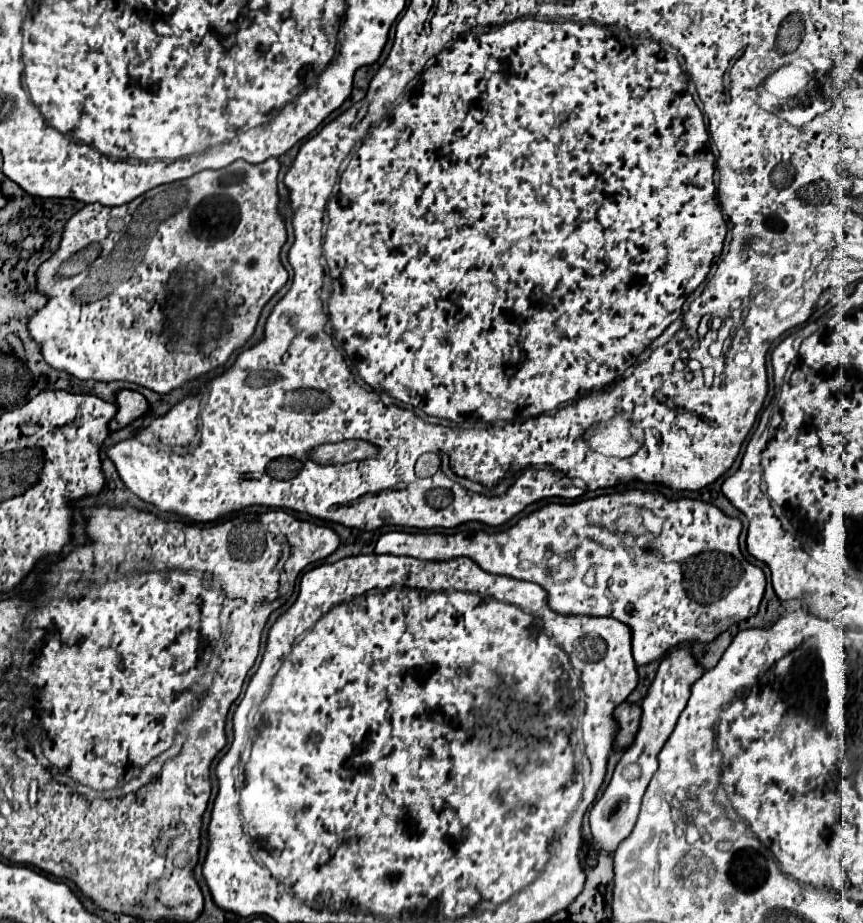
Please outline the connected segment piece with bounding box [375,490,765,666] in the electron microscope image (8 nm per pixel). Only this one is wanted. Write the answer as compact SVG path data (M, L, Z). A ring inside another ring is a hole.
M625 490L625 492L615 492L615 494L603 494L603 496L599 496L599 498L593 498L593 500L583 500L583 502L575 502L575 504L555 504L555 502L551 502L551 504L545 504L545 506L543 506L543 508L539 508L539 510L535 510L535 512L531 512L531 514L527 514L527 516L523 516L523 518L521 518L521 520L519 520L519 522L517 522L517 524L515 524L515 526L511 526L511 528L507 528L507 530L501 530L501 532L483 532L483 530L481 530L481 532L475 532L475 534L469 534L469 536L465 536L465 532L457 532L457 534L441 534L441 532L435 532L435 534L433 534L433 532L403 532L403 530L393 530L393 532L387 532L387 534L383 534L383 536L381 536L381 538L379 538L379 540L377 540L377 546L375 546L375 554L395 554L395 556L413 556L413 558L421 558L421 560L449 560L449 558L455 558L455 556L467 556L467 558L471 558L471 560L475 560L475 562L477 562L477 564L479 564L479 566L481 566L481 568L483 568L483 570L485 570L485 572L491 572L491 574L505 574L505 576L511 576L511 578L519 578L519 580L529 580L529 582L535 582L535 584L539 584L539 586L541 586L541 588L543 588L543 590L545 590L545 592L547 592L547 604L549 604L549 608L553 608L553 610L555 610L555 612L559 612L559 614L563 614L563 616L611 616L611 618L615 618L615 620L619 620L619 622L623 622L623 624L627 624L627 626L631 626L631 632L633 632L633 658L635 658L635 662L637 662L637 664L639 664L639 666L647 666L647 664L651 664L651 662L657 662L657 660L661 660L661 658L663 658L663 656L665 656L665 654L667 654L667 652L669 652L669 650L673 650L673 648L675 648L675 646L679 646L679 644L685 644L685 642L713 642L713 640L715 640L715 638L717 638L717 636L719 636L719 634L721 634L721 632L725 632L725 630L727 630L727 628L729 628L729 626L733 626L733 624L737 624L737 622L741 622L741 620L747 620L747 618L751 618L751 616L755 616L755 614L757 614L757 610L759 610L759 604L761 604L761 598L763 598L763 592L765 592L765 574L763 574L763 570L761 570L761 568L759 568L759 566L755 566L755 564L749 564L749 562L747 562L747 560L745 560L745 556L743 556L743 554L741 554L741 550L739 550L739 534L741 534L741 522L739 522L739 520L737 520L737 518L731 518L731 516L727 516L727 514L723 514L723 512L721 512L721 510L719 510L719 508L717 508L717 506L713 506L713 504L707 504L707 502L701 502L701 500L695 500L695 498L679 498L679 500L671 500L671 498L667 498L667 496L663 496L663 494L661 494L661 492L657 492L657 490L649 490L649 492L645 492L645 490ZM639 506L645 506L645 508L649 508L649 510L653 510L653 514L655 514L655 516L661 516L661 518L663 518L663 530L661 530L661 536L659 536L659 538L657 538L657 540L655 540L655 538L651 538L651 544L649 544L649 542L647 542L647 540L649 540L649 534L647 534L647 530L645 530L645 528L643 528L643 526L641 526L641 518L637 518L637 508L639 508ZM625 512L629 512L629 522L631 522L631 528L633 528L633 530L645 530L645 534L643 534L643 536L631 536L631 534L627 534L627 532L625 532L625 534L621 534L621 532L613 532L613 530L609 530L609 528L605 528L605 526L599 526L599 524L595 524L595 522L617 522L617 520L619 520L619 518L621 518L621 514L625 514Z

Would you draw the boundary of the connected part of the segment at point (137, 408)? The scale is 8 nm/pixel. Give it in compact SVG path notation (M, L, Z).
M121 390L117 394L117 406L119 406L119 410L111 424L113 430L125 428L133 420L137 420L139 416L149 412L149 402L145 400L145 396L139 392L133 392L133 390Z

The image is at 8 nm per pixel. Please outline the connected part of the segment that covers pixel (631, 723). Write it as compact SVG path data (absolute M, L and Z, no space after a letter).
M623 702L615 710L617 722L619 722L619 734L617 734L617 748L627 748L633 744L633 738L637 736L639 724L641 724L641 706Z

